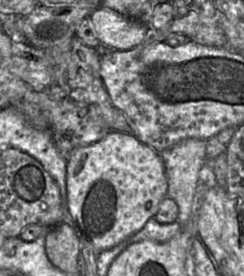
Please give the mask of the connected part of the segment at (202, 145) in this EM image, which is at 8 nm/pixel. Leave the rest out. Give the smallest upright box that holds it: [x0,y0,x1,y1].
[159,138,208,228]

